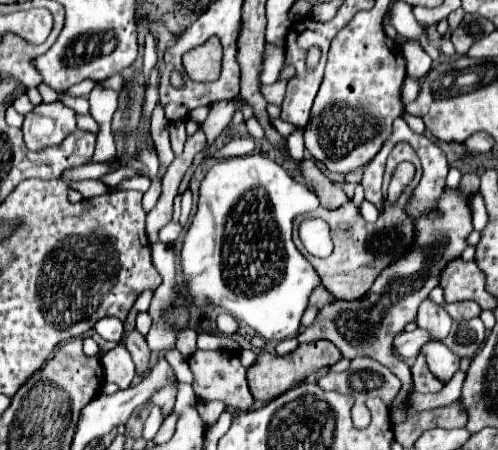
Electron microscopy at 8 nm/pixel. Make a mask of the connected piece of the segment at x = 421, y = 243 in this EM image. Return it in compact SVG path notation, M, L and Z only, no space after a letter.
M477 173L463 175L461 191L445 189L445 193L441 195L443 199L439 199L439 203L437 203L437 209L431 215L427 215L425 219L415 221L415 245L411 247L411 251L407 251L407 255L401 255L399 259L395 259L395 263L391 263L391 267L385 267L383 273L379 275L379 279L375 279L375 283L371 285L371 291L367 291L367 295L363 299L355 299L355 301L335 299L333 303L325 305L319 311L317 319L305 331L301 331L297 335L299 343L309 343L309 341L315 341L321 337L329 339L341 349L343 357L349 361L355 359L357 355L367 355L367 357L379 361L381 365L389 367L403 381L399 399L395 401L395 407L391 407L393 425L405 421L405 417L409 415L407 407L403 405L403 397L411 391L409 365L405 361L401 361L399 357L395 357L393 339L397 333L403 331L403 327L407 323L411 323L415 319L419 303L437 285L439 275L443 273L443 267L447 267L447 263L451 263L451 259L459 259L463 249L467 247L465 239L473 231L473 225L471 225L471 209L469 209L465 197L475 193L477 189L479 189Z

